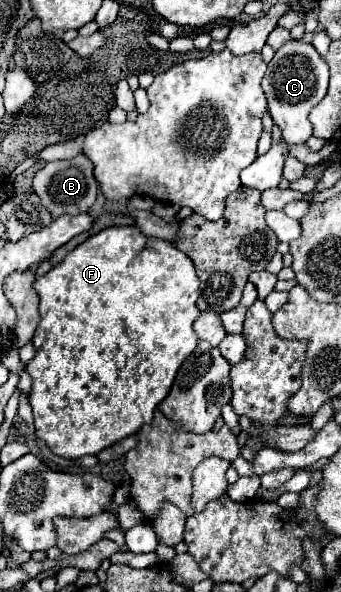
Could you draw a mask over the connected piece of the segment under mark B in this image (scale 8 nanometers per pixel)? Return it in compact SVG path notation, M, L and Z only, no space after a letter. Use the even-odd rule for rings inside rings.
M78 154L72 160L48 162L34 176L34 192L40 196L42 204L46 204L46 208L50 210L50 214L54 218L62 216L62 214L76 216L76 214L88 212L96 200L96 194L98 194L98 184L92 174L92 162L84 154Z

